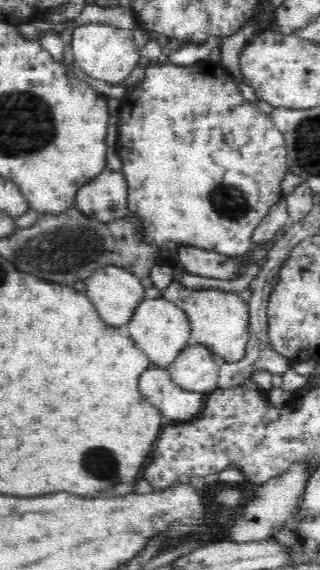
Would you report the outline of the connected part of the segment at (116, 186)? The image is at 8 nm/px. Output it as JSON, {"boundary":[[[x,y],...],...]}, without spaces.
{"boundary":[[[105,169],[76,190],[74,207],[99,222],[113,222],[127,217],[126,179],[122,171]]]}

